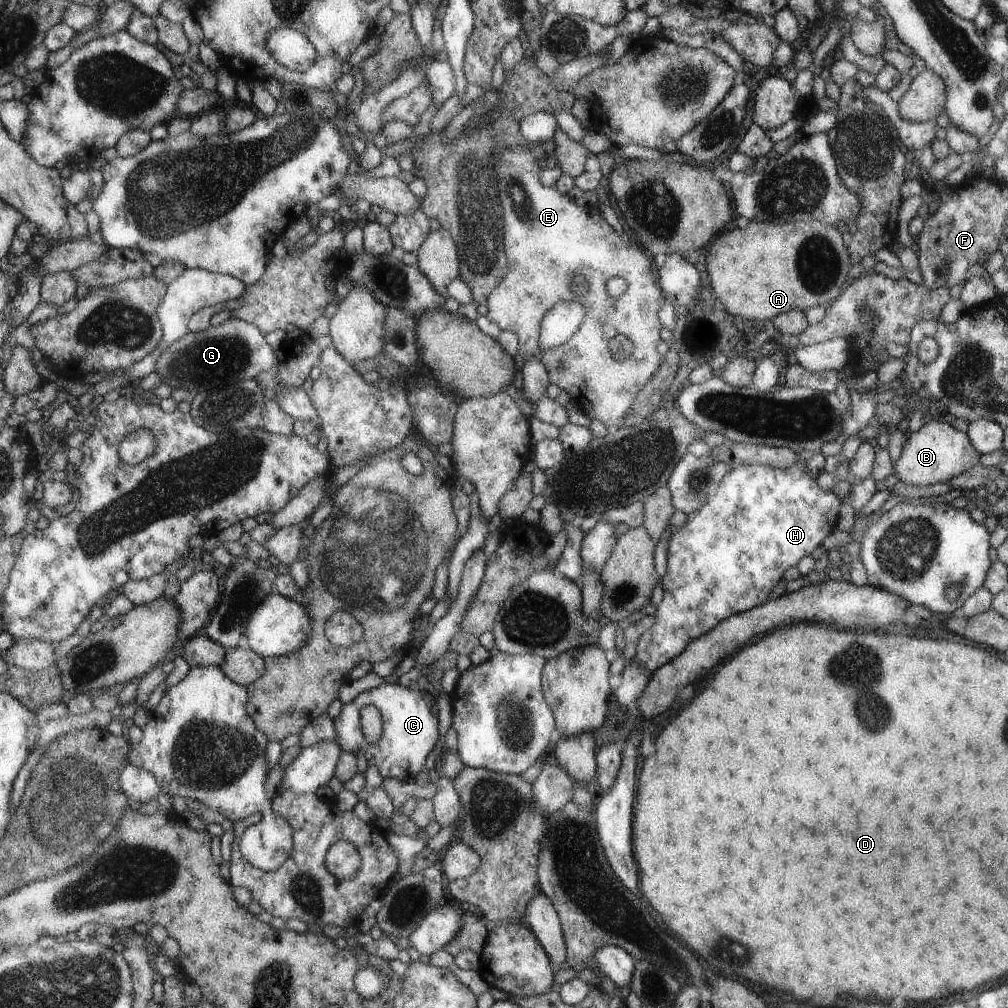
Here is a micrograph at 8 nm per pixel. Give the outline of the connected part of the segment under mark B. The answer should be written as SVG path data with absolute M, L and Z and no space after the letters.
M946 417L931 419L904 440L899 458L892 462L891 472L903 484L927 486L955 478L977 463L979 457L980 454L971 448L967 434L953 428L950 420Z

